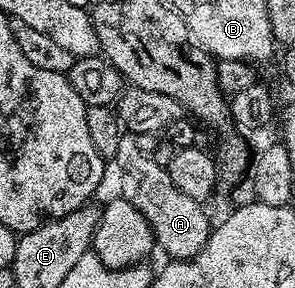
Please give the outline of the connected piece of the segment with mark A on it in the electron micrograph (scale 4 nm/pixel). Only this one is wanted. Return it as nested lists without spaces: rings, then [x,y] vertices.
[[[123,135],[119,139],[119,151],[115,158],[115,164],[121,168],[121,189],[120,196],[126,201],[130,201],[132,205],[140,211],[143,219],[147,219],[149,230],[153,232],[153,240],[158,250],[162,249],[169,259],[184,259],[186,257],[194,257],[194,255],[202,249],[207,243],[211,232],[211,224],[209,225],[209,217],[205,214],[206,206],[195,199],[187,199],[187,195],[183,195],[175,183],[171,183],[171,175],[166,166],[160,165],[157,158],[139,151],[139,143],[136,136]]]

